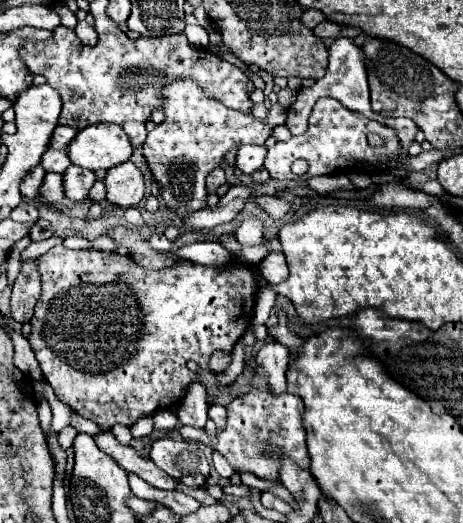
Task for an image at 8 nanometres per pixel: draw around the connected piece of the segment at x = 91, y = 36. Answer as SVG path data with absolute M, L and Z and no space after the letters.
M78 22L78 26L74 28L76 30L76 36L80 38L82 44L88 44L88 46L94 46L98 42L98 32L94 30L94 26L86 24L86 22Z

